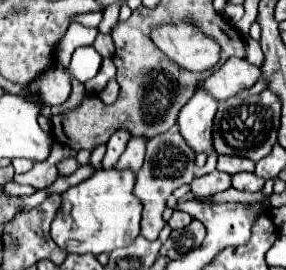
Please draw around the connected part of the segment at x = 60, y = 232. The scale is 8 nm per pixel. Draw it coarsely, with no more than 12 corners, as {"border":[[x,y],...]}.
{"border":[[99,170],[63,194],[53,242],[113,252],[139,236],[131,170]]}

